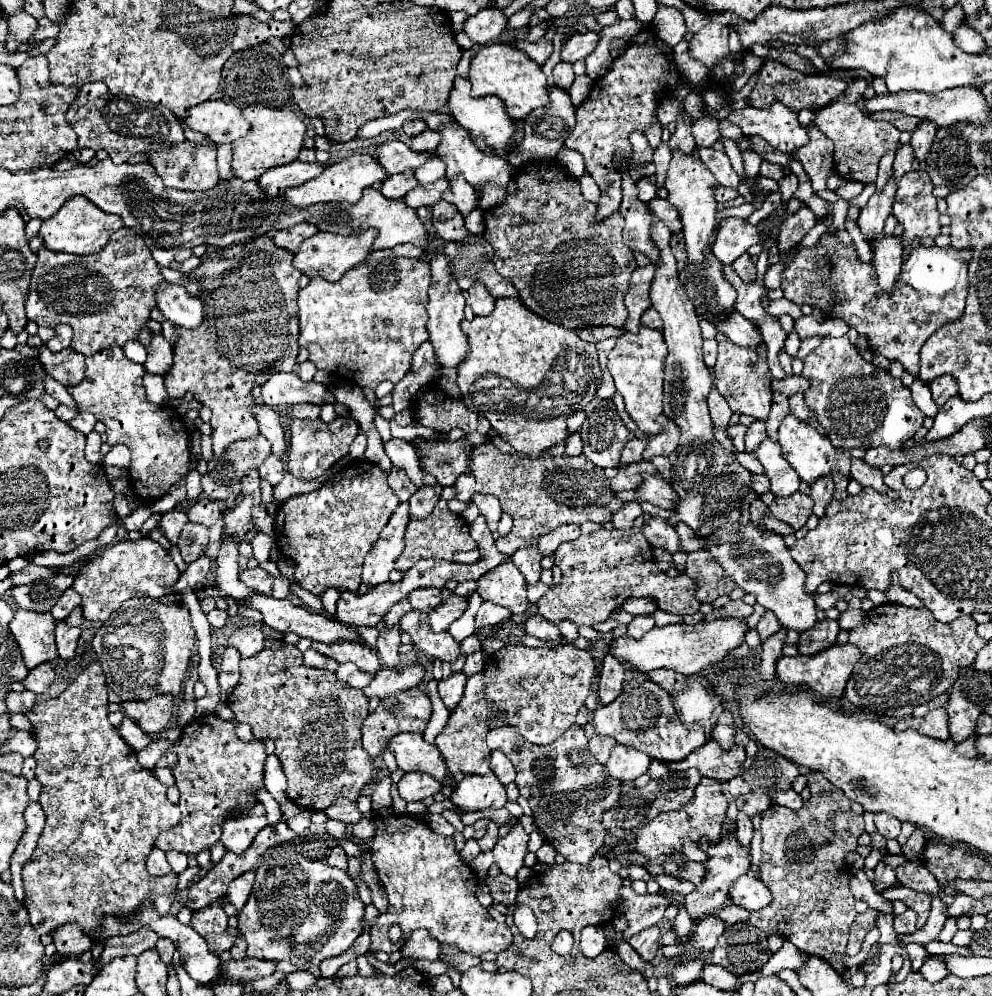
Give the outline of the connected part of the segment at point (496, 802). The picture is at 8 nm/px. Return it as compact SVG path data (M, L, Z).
M493 772L485 776L467 774L449 798L459 812L479 812L489 808L503 808L507 802L505 786Z

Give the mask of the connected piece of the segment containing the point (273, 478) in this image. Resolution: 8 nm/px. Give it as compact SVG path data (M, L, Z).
M269 456L261 466L259 466L259 474L261 474L261 480L269 482L271 486L279 484L283 474L285 474L285 468L283 468L283 462L277 458L277 456Z

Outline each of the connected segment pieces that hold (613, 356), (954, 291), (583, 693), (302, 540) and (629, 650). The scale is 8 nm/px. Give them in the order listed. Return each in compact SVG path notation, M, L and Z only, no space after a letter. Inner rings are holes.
M641 326L639 332L635 334L625 332L621 338L617 338L617 344L611 350L607 362L607 368L615 380L615 388L625 400L627 414L637 424L637 428L647 436L655 436L661 432L661 426L655 422L655 418L663 412L665 354L667 354L667 346L665 340L661 338L661 332L655 328Z
M839 242L837 248L827 250L821 244L813 246L813 248L803 248L797 252L797 256L789 262L789 266L783 272L783 282L781 288L785 290L785 298L803 306L817 306L825 312L825 316L833 316L833 318L843 318L849 326L853 326L861 336L865 336L869 340L869 346L889 358L889 360L899 360L905 370L909 374L913 374L915 378L919 376L919 352L921 346L925 344L925 340L943 324L953 322L957 318L961 318L963 310L965 310L965 298L967 298L967 266L971 260L973 250L955 250L953 246L917 246L909 258L903 262L903 270L901 276L895 284L895 292L893 296L881 292L881 288L877 286L877 274L873 270L871 264L863 264L857 258L855 248L847 248Z
M523 644L505 646L489 656L485 668L485 694L489 706L495 706L497 712L503 712L505 718L489 718L491 728L499 728L511 724L519 730L519 734L531 744L549 744L553 738L561 736L571 724L575 724L577 710L585 704L585 698L591 690L591 682L595 676L595 662L587 650L581 650L573 644L561 646L543 646L543 648L529 648Z
M367 460L341 468L315 492L285 500L275 516L275 540L279 550L295 562L295 580L299 586L317 596L331 586L341 592L357 592L363 558L397 504L397 496L387 486L387 474Z
M727 618L713 622L699 622L693 626L687 624L671 624L665 628L653 628L641 640L633 640L621 636L613 642L611 654L619 660L629 660L637 670L655 670L655 668L671 668L679 674L697 674L709 664L717 664L729 656L731 650L739 648L745 642L745 634L749 626L743 618Z

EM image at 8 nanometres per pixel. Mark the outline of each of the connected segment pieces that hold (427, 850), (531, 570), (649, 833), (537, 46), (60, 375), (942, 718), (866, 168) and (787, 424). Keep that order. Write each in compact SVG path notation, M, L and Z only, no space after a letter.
M385 810L375 818L375 836L371 838L369 848L377 876L389 898L387 912L379 914L369 928L371 950L381 950L381 932L387 932L391 924L399 924L403 934L411 934L417 928L427 928L439 942L455 944L473 956L501 952L513 942L509 926L497 924L479 904L475 896L479 880L457 854L453 838L435 834L419 818L409 814L387 816Z
M537 542L533 546L523 546L521 550L517 550L511 560L513 564L519 568L519 572L525 576L525 582L527 586L531 584L537 584L539 582L539 574L541 574L541 552L537 550Z
M701 778L701 782L697 784L697 790L695 790L695 796L685 806L681 806L681 810L659 814L637 836L635 852L645 856L645 860L647 860L643 864L645 870L651 876L663 876L665 874L665 870L663 870L665 862L669 858L675 858L677 852L681 852L685 838L691 838L693 842L707 838L709 844L719 842L723 838L723 824L725 824L727 806L729 806L729 802L727 802L727 796L721 790L721 782L715 780L715 778Z
M545 38L533 42L531 46L529 46L525 40L517 40L517 42L515 42L515 48L521 48L521 50L525 50L525 52L529 52L529 56L531 56L535 62L539 62L539 64L545 64L545 60L547 60L547 58L551 56L551 52L553 52L553 44L547 42Z
M41 346L39 360L45 364L47 372L63 388L77 386L85 376L85 358L83 358L83 354L79 354L79 352L71 350L71 348L65 348L65 350L55 354L55 352L47 350L45 346Z
M935 708L931 710L927 716L923 718L903 718L899 720L893 730L917 730L923 736L929 738L939 738L939 740L947 740L949 738L949 730L947 730L947 712L943 708Z
M857 78L847 84L847 90L837 96L829 106L819 110L815 114L815 122L819 130L835 142L835 166L837 174L847 178L847 180L857 180L863 184L873 184L877 180L877 168L881 156L885 156L889 150L899 146L899 130L891 122L877 122L871 120L869 114L861 112L857 102L863 96L867 88L865 78Z
M793 414L785 416L785 420L779 426L779 444L781 444L781 450L783 450L785 460L795 468L795 472L799 474L799 478L803 482L807 482L807 484L815 482L817 478L831 476L833 472L839 472L839 474L849 476L851 458L863 458L863 454L865 454L863 448L851 448L851 450L833 448L827 436L823 436L821 432L817 432L815 426L797 420Z

